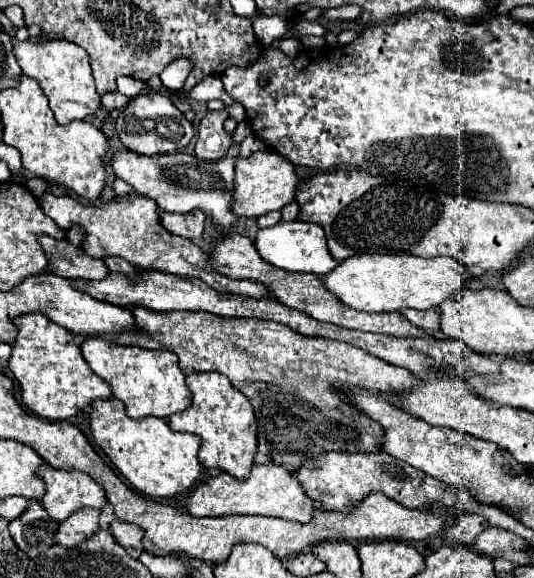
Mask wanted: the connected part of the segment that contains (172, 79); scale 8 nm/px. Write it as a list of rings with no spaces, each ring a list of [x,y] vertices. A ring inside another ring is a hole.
[[[178,58],[178,60],[170,62],[170,64],[162,70],[160,80],[162,80],[164,88],[168,88],[168,90],[182,90],[184,80],[188,78],[190,70],[192,70],[190,60],[188,60],[188,58]]]

